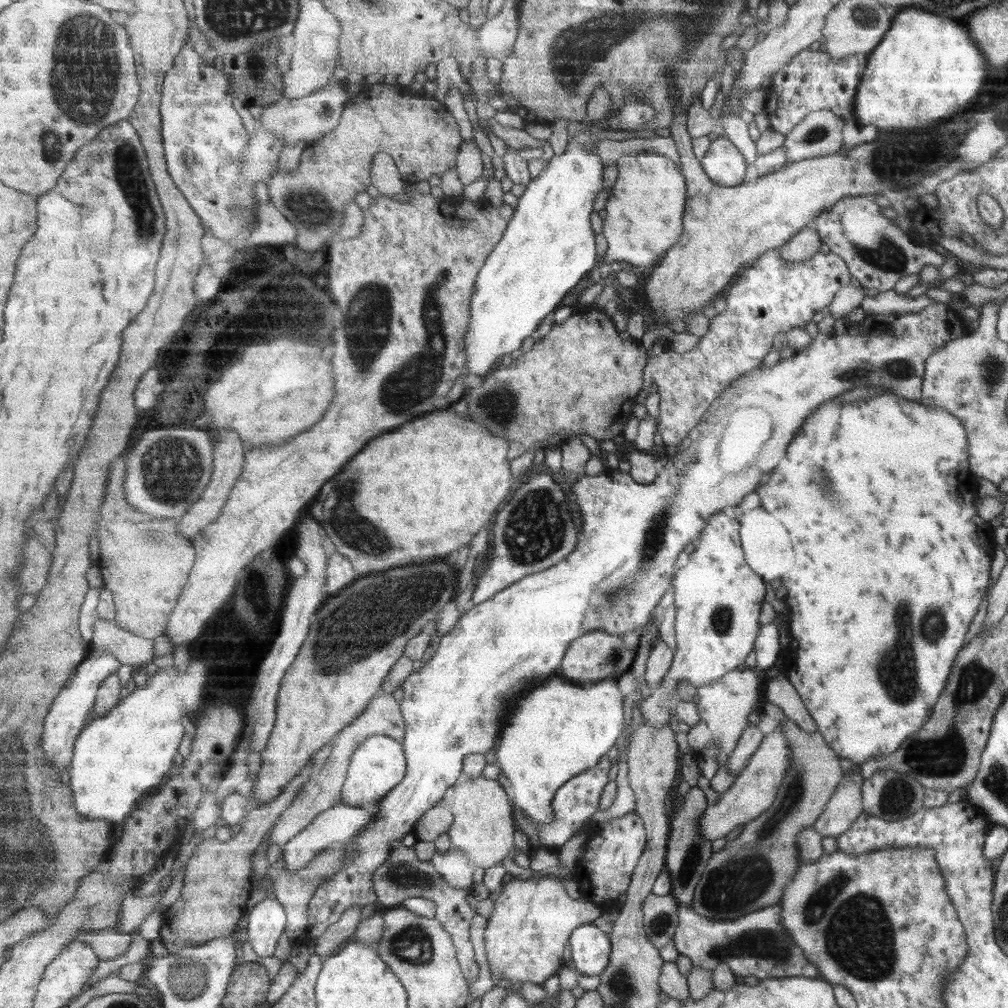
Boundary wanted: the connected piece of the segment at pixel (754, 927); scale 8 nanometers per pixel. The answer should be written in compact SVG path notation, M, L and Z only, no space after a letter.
M777 903L733 921L709 919L684 905L681 905L679 917L674 946L679 954L694 962L694 967L703 967L711 972L715 965L723 963L734 976L755 976L758 979L819 978L817 968L805 960L803 951L791 940L791 936L787 936L787 932L783 932Z

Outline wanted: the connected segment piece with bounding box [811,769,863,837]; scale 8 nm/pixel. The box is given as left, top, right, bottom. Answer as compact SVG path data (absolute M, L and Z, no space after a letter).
M859 769L853 771L853 775L849 779L842 779L839 784L834 788L829 800L826 802L821 814L816 818L812 824L815 832L818 832L822 837L835 837L845 832L851 823L862 813L861 793L860 788L863 779L859 776Z

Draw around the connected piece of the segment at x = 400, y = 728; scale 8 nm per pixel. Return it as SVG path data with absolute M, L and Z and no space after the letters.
M379 692L371 699L366 711L336 736L325 766L313 778L310 778L307 784L304 784L293 804L278 818L269 834L270 842L277 845L286 845L304 828L307 828L322 812L338 804L338 798L342 796L342 790L348 777L352 756L370 736L383 734L394 737L395 740L404 744L407 729L406 720L402 715L401 705L393 698L391 693Z

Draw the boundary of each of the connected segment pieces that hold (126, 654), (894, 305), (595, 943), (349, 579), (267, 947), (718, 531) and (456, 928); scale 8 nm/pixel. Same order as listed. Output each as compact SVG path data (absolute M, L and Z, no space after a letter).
M98 618L95 625L94 652L108 652L121 664L128 664L133 669L143 668L155 660L155 642L147 637L137 636L121 628L115 620Z
M887 290L878 292L875 297L865 295L858 304L867 314L878 316L890 316L895 313L919 312L930 304L932 300L927 295L909 297L907 293L895 293Z
M591 923L577 928L571 939L574 968L587 976L601 976L611 961L612 945L610 936Z
M336 550L329 559L327 576L327 592L335 596L356 583L363 577L363 574L355 570L348 557Z
M271 893L265 900L257 902L248 913L248 942L254 952L263 960L275 956L279 938L288 927L286 909Z
M721 511L712 514L689 562L675 570L671 591L675 596L678 645L674 661L661 686L653 690L651 698L641 700L639 706L642 719L651 726L668 726L672 714L677 714L678 682L688 680L696 687L714 682L743 664L753 648L755 636L758 636L757 614L763 602L763 582L746 564L740 527L737 518L729 518Z
M401 845L401 856L397 854L397 860L389 856L389 862L384 862L373 877L375 892L378 901L391 909L403 906L403 902L412 897L427 898L436 906L436 919L447 927L458 952L458 962L462 966L462 972L471 983L479 978L479 964L475 960L475 950L471 944L471 920L475 918L475 908L465 900L466 895L471 895L469 888L455 888L451 886L431 861L422 861L414 848Z

